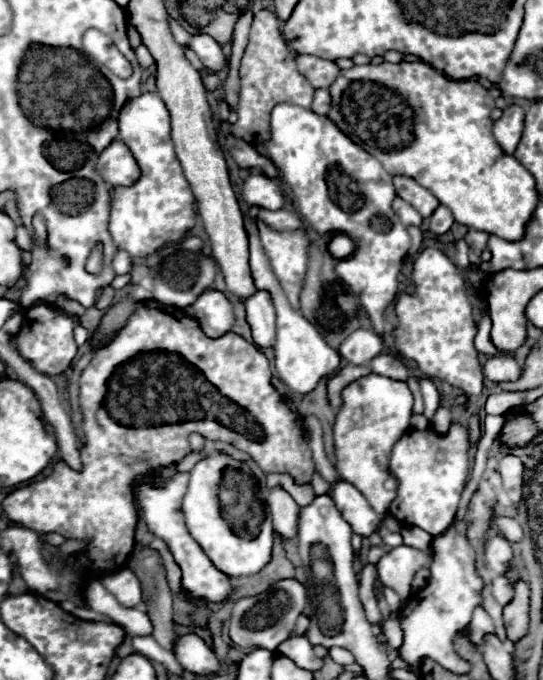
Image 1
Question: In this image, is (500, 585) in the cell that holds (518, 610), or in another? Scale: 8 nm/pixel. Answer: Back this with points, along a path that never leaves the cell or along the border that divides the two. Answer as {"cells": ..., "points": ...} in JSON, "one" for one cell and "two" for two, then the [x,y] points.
{"cells":"two","points":[[504,607],[507,604],[509,604],[509,602],[511,602],[511,600],[513,599],[514,584]]}

